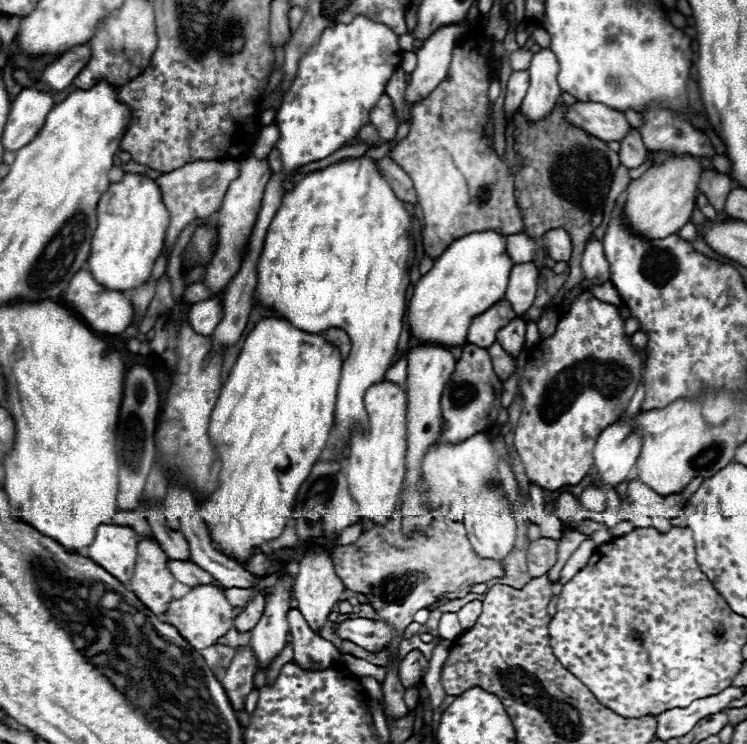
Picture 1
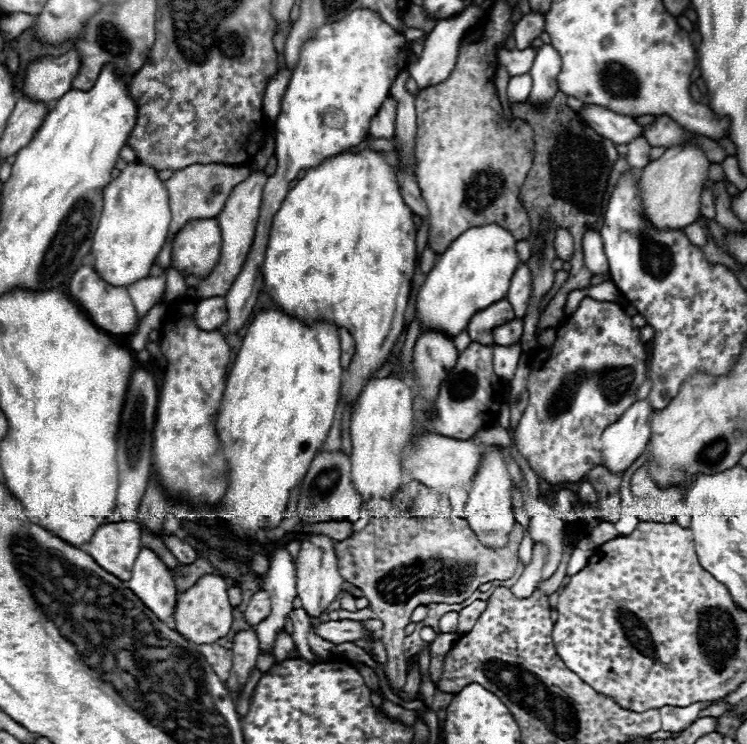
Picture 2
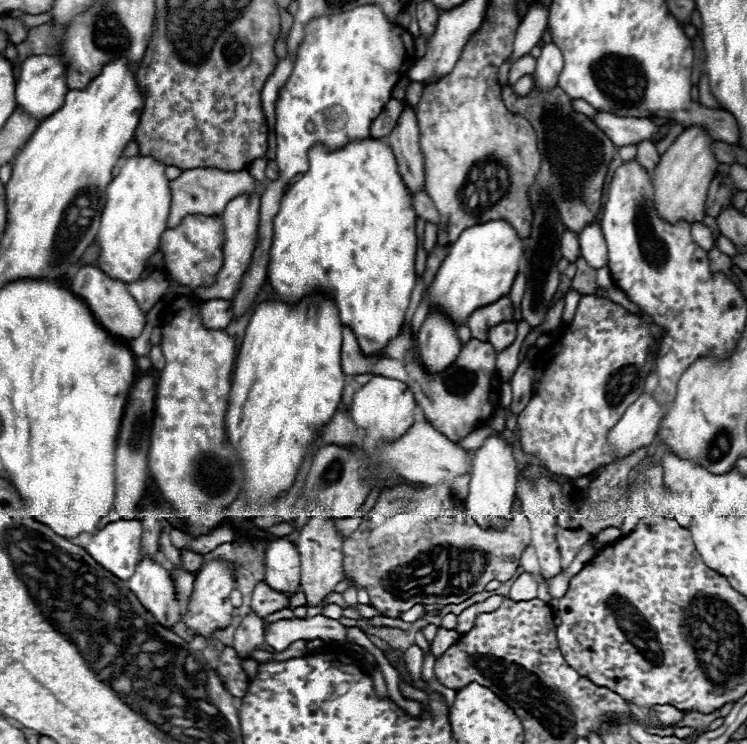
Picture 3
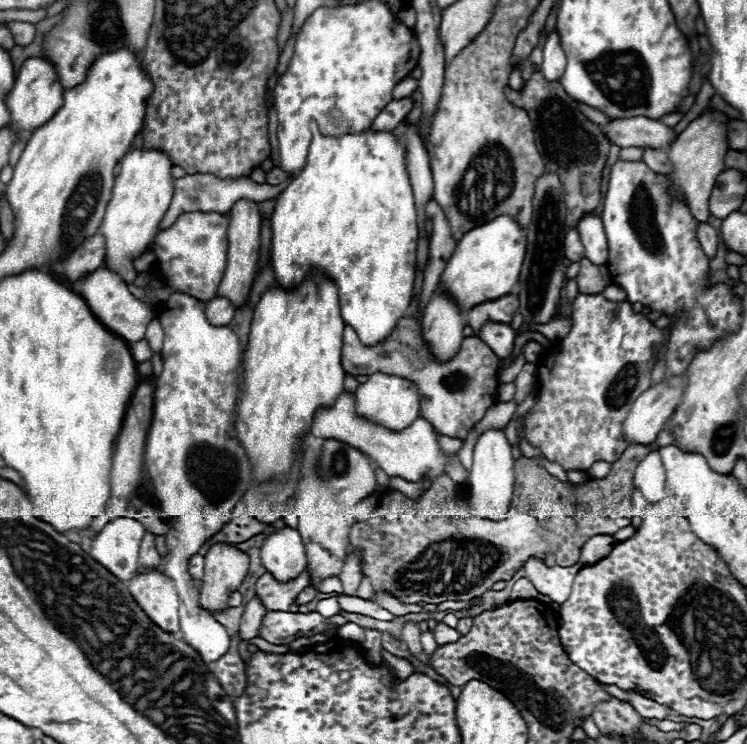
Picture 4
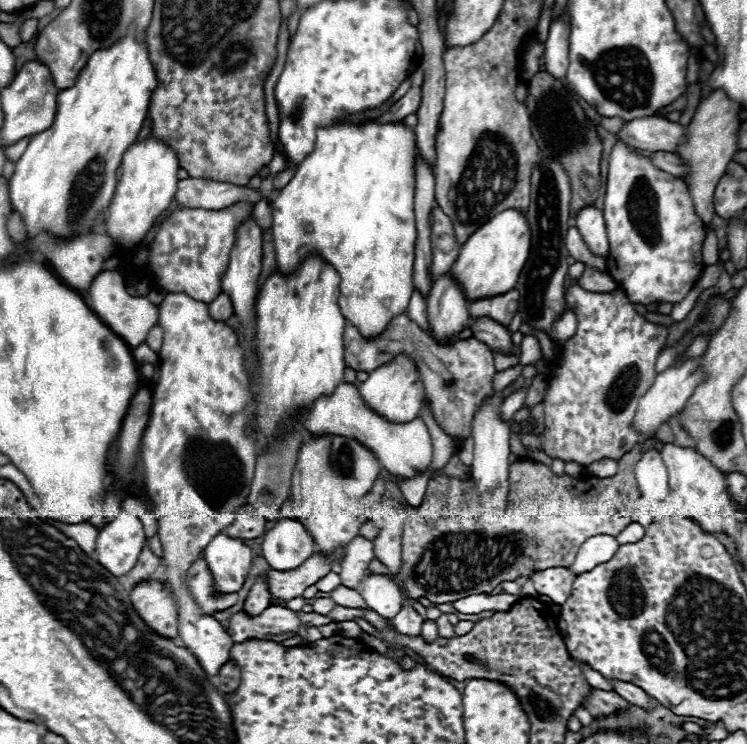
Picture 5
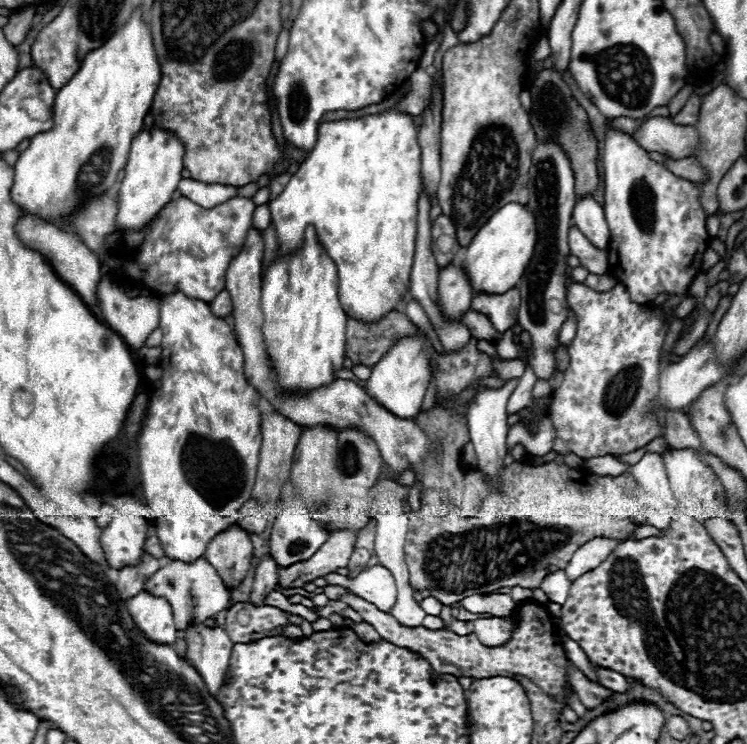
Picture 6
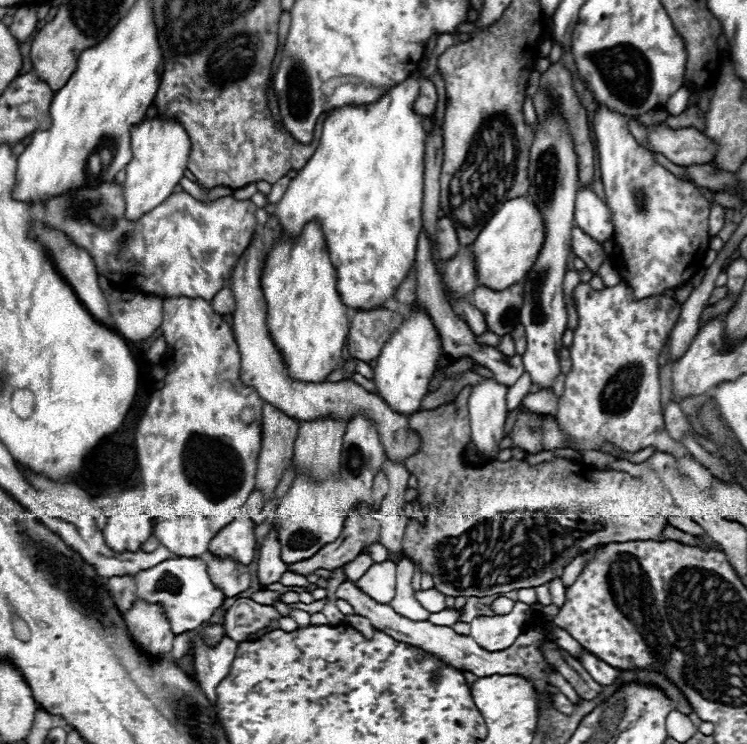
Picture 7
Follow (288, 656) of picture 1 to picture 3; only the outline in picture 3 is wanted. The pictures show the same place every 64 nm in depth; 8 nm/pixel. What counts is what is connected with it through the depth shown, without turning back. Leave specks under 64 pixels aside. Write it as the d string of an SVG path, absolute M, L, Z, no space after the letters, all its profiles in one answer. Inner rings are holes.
M312 616L312 618L290 618L290 620L274 620L268 622L268 628L264 630L264 642L270 644L274 650L282 652L292 642L304 638L314 640L320 638L324 642L344 642L346 626L342 626L338 620L326 618L326 616Z

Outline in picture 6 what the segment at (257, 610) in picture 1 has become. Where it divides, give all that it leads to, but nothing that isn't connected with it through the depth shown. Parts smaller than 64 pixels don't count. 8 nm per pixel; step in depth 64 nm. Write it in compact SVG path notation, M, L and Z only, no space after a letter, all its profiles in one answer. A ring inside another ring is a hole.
M350 530L332 534L330 540L322 544L320 552L316 552L312 558L284 568L284 572L280 572L278 584L284 588L296 588L296 586L304 586L304 582L312 582L314 578L344 568L354 552L356 536L358 532L350 532Z

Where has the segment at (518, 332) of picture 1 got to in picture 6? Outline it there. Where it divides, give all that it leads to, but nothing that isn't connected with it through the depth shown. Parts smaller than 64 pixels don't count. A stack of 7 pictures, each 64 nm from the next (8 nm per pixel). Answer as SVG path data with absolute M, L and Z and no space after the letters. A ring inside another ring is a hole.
M472 308L464 312L462 322L468 326L468 330L472 332L472 336L474 336L476 340L490 340L490 342L494 342L494 340L496 340L496 342L498 342L498 340L502 338L502 334L500 334L500 332L496 332L496 330L492 328L490 320L488 320L484 314L474 312Z

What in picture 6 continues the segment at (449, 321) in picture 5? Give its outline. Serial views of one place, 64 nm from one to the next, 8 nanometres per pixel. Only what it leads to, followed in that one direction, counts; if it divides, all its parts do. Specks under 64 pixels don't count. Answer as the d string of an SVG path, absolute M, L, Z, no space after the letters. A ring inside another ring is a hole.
M452 262L440 270L438 292L442 312L454 320L462 320L462 314L470 308L472 300L472 284L462 264Z

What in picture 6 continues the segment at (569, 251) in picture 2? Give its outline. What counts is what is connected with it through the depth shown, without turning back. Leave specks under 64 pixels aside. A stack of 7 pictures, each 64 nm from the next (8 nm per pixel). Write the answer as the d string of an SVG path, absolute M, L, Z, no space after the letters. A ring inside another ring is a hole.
M576 226L568 232L570 252L580 260L580 264L592 274L606 274L608 270L608 252L596 248Z

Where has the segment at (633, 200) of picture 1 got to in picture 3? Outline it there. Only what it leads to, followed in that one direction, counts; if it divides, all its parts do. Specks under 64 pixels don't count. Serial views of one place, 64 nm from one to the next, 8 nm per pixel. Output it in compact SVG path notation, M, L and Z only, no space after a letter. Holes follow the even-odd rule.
M690 126L662 154L660 168L650 172L652 184L656 188L656 210L660 212L660 216L664 216L664 220L672 220L672 222L676 220L702 222L704 220L708 188L720 166L712 150L714 142L716 140L702 126Z

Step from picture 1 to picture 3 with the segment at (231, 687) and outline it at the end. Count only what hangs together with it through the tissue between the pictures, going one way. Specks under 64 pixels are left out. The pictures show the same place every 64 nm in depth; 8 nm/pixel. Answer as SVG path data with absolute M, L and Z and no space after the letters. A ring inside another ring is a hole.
M250 612L240 622L240 626L236 628L236 636L234 636L234 648L240 656L250 656L252 650L264 642L262 624L264 624L264 620L260 620L260 616L256 612Z

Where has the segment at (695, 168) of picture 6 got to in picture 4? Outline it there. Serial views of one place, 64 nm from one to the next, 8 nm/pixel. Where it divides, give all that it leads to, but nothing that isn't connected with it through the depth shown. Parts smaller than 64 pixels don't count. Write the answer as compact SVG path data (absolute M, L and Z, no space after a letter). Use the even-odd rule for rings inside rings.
M646 148L642 160L654 170L654 172L670 172L668 168L668 154L666 150L654 150L654 148Z

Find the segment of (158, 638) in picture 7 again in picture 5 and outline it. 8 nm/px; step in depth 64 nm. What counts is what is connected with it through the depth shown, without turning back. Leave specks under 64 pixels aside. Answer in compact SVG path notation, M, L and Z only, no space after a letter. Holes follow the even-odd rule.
M158 580L140 582L130 594L132 606L150 630L164 638L178 636L178 614L174 598Z

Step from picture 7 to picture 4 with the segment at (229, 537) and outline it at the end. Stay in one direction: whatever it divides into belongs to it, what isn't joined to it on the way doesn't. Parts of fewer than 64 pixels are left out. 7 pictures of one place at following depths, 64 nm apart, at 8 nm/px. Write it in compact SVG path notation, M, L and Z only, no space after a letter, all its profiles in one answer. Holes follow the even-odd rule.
M216 542L204 556L204 584L200 588L200 606L222 612L228 598L236 592L248 574L250 558L228 542Z

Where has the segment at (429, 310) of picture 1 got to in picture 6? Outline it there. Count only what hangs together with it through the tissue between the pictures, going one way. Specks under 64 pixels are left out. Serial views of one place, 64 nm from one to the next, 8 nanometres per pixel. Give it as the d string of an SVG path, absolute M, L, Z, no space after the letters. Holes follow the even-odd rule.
M510 202L500 208L488 220L488 224L480 228L480 232L474 236L464 252L464 264L468 264L468 272L472 272L474 292L506 292L508 288L514 288L534 256L536 240L536 218L528 206Z

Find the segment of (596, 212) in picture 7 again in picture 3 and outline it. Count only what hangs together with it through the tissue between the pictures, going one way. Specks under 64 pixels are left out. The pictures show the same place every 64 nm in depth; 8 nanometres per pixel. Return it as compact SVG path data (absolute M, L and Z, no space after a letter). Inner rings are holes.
M598 222L586 224L578 234L578 238L580 238L580 254L588 264L592 264L592 268L598 270L608 264L606 240Z

